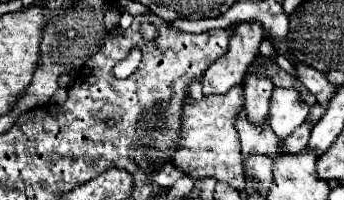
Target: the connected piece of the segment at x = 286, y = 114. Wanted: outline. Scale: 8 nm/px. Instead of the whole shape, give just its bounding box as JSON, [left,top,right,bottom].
[269,87,309,139]

